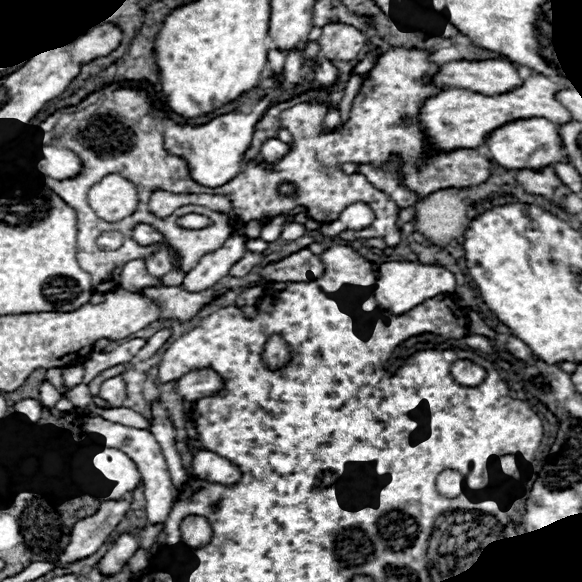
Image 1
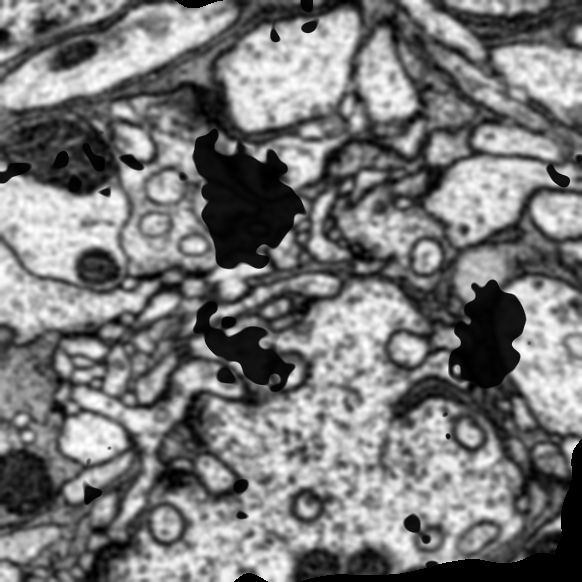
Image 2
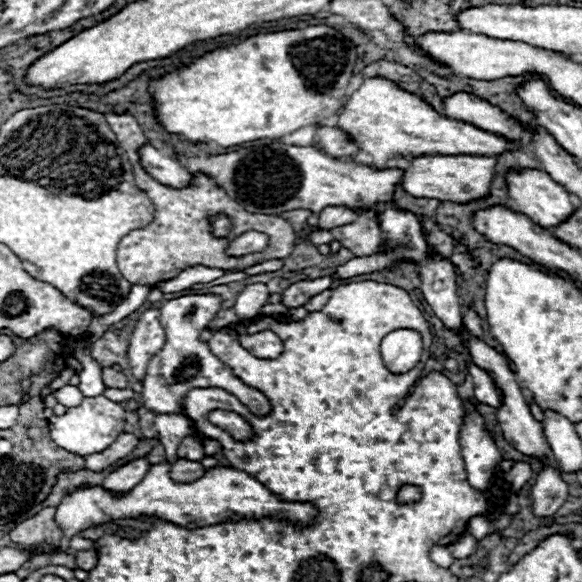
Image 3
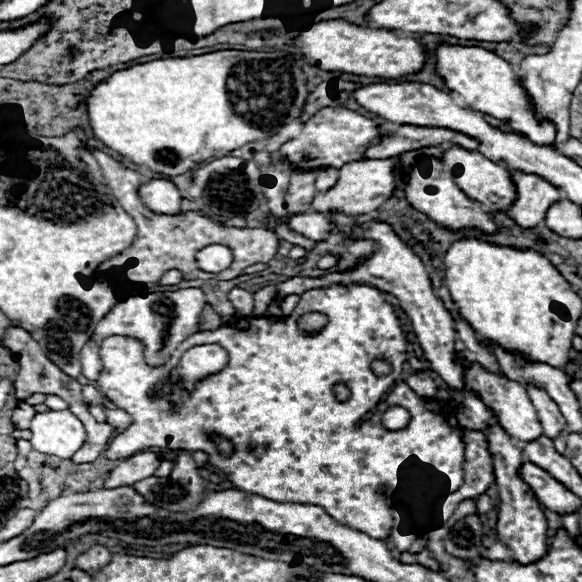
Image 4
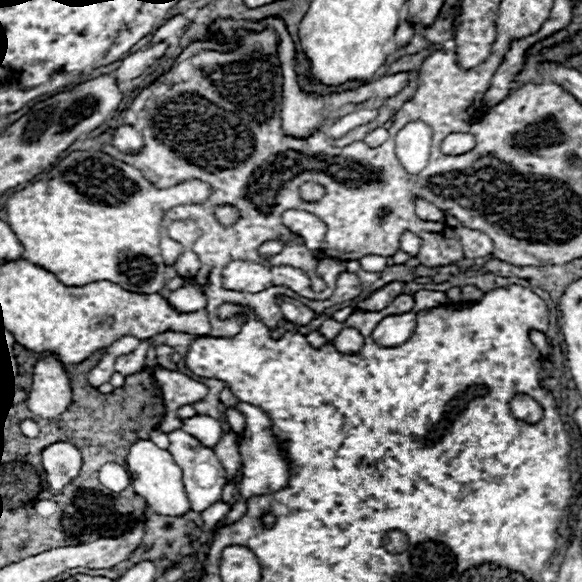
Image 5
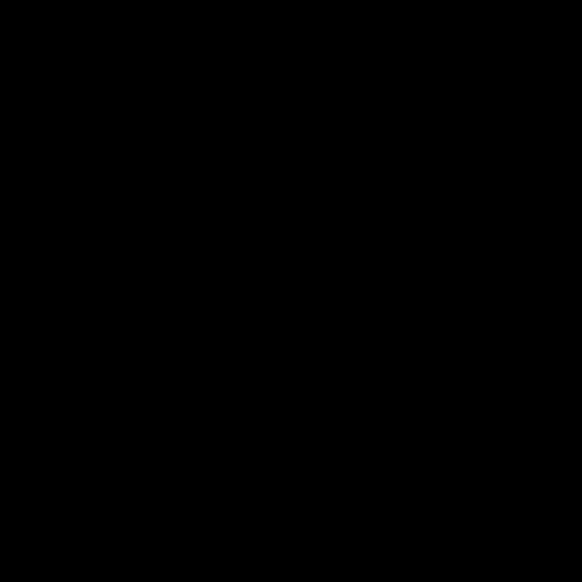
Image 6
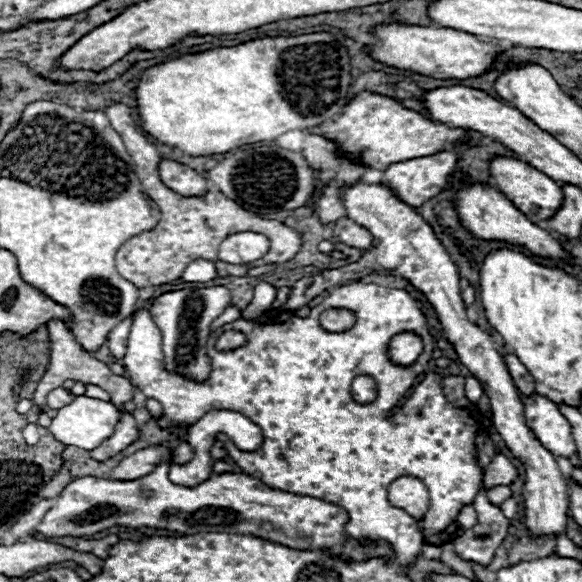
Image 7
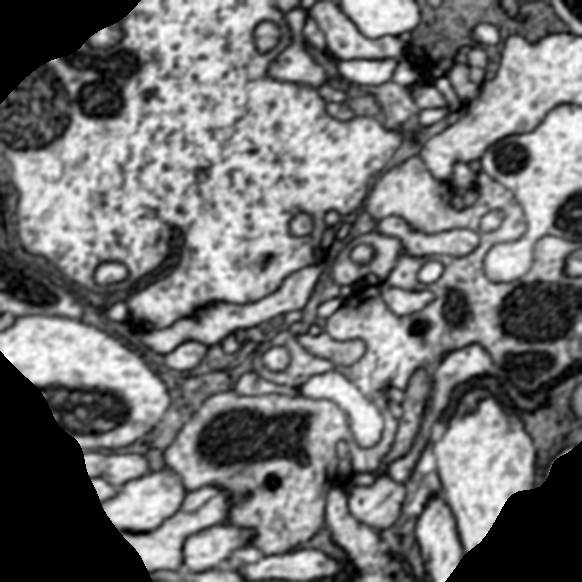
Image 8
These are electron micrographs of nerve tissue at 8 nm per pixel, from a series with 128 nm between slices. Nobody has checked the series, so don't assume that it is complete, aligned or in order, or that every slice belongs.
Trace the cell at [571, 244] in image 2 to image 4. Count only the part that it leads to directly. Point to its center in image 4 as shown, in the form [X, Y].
[535, 197]

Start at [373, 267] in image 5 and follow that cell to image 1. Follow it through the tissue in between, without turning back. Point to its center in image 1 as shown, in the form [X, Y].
[293, 230]

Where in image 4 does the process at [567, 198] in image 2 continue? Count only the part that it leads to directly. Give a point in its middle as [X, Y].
[481, 180]

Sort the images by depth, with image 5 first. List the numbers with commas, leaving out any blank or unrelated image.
5, 8, 1, 2, 3, 7, 4

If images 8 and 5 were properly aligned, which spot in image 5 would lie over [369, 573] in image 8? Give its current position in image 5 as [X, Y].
[497, 23]

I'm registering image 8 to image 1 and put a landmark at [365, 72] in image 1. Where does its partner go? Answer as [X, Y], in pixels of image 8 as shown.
[338, 488]

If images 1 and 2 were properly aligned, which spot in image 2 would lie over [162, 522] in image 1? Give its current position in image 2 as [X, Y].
[139, 507]

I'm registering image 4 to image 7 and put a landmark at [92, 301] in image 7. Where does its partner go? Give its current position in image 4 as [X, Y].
[64, 316]

